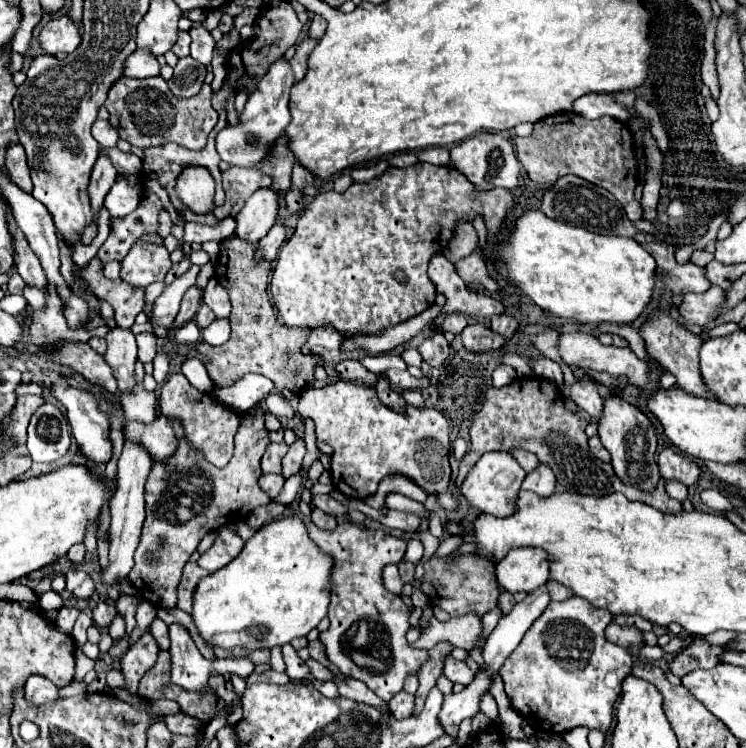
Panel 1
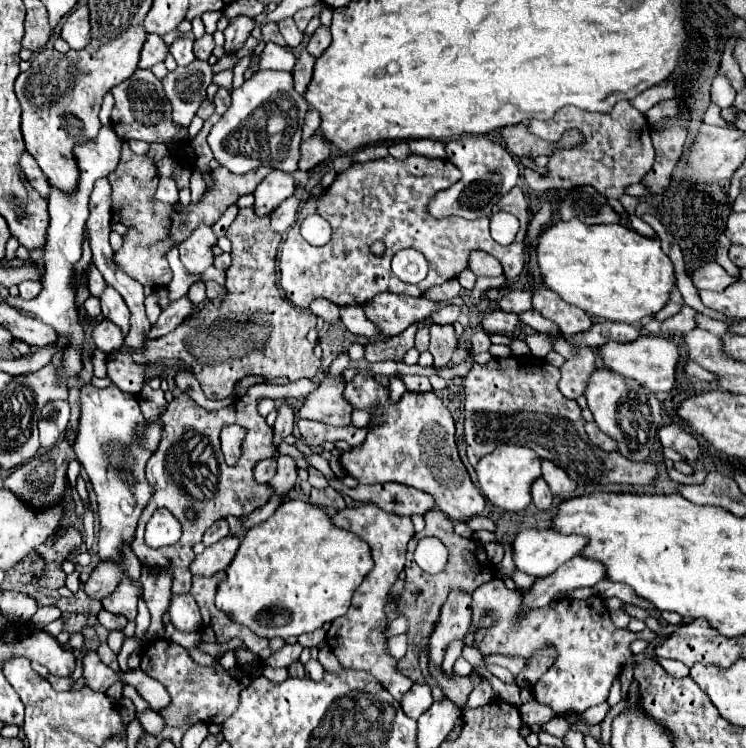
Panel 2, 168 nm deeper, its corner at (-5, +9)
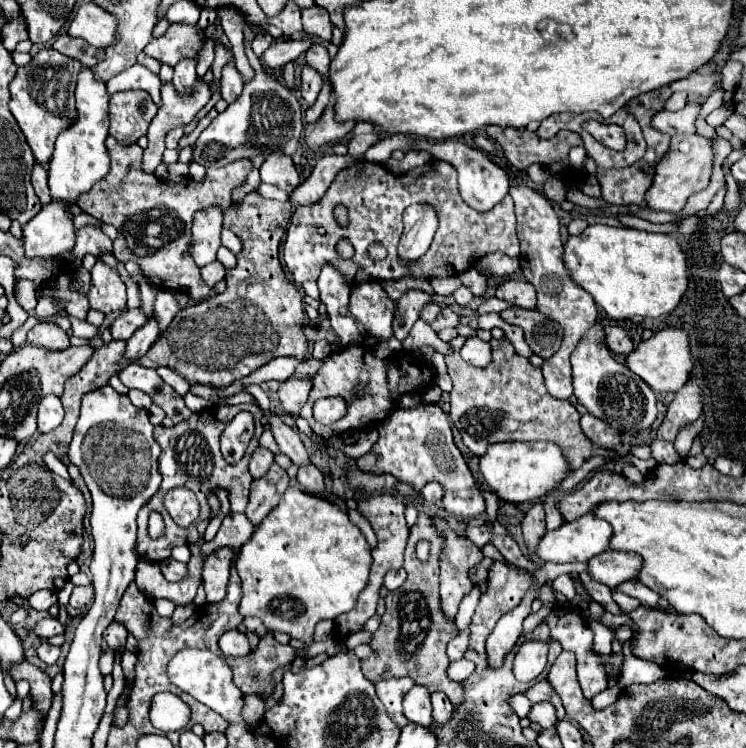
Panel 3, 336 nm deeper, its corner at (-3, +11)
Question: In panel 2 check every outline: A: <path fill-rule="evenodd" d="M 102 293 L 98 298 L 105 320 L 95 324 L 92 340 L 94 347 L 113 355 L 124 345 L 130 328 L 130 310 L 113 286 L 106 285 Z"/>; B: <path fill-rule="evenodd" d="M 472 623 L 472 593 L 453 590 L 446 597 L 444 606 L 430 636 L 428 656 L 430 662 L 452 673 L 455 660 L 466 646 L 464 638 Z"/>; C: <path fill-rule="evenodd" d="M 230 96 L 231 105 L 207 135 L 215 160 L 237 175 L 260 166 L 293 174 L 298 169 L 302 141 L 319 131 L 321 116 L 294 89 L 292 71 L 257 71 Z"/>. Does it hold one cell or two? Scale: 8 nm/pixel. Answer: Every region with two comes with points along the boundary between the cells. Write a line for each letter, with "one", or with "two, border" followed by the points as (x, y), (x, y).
A: two, border (105, 319), (113, 321), (125, 335)
B: two, border (463, 639), (458, 638), (449, 644), (445, 649), (442, 662), (439, 664)
C: two, border (311, 108), (305, 114), (301, 128), (302, 140)

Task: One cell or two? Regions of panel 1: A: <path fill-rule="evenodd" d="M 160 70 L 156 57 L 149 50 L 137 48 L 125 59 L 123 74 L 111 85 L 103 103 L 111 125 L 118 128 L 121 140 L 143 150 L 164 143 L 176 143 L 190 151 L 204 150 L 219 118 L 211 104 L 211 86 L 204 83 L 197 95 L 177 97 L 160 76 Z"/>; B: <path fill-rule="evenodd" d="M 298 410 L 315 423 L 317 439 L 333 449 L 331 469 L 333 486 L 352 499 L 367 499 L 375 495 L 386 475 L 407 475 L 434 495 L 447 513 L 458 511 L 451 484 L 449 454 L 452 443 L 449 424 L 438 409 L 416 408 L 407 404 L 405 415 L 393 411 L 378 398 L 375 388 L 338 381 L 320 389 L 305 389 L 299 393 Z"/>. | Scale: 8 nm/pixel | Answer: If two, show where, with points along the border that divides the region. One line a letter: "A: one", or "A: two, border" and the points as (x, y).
A: two, border (122, 74), (133, 78), (159, 75)
B: one

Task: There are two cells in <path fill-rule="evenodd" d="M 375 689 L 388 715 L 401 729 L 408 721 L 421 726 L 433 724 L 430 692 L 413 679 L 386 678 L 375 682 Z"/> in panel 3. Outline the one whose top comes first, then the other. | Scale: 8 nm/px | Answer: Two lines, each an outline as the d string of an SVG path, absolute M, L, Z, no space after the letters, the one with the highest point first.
M408 677L386 678L375 682L376 696L379 696L380 700L383 701L388 715L401 729L408 723L404 716L402 700L415 685L416 682Z
M415 685L402 700L404 716L408 721L421 726L433 724L430 692L421 685Z

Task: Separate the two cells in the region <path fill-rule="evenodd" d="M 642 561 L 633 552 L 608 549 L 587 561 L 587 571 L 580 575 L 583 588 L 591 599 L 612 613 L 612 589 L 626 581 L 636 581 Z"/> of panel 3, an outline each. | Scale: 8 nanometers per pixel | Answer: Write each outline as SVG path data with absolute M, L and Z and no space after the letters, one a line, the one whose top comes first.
M608 549L587 561L586 572L593 580L614 589L626 581L636 581L640 569L642 561L639 555Z
M584 572L580 575L583 588L586 589L591 599L600 603L606 610L606 612L612 613L612 589L606 584L601 584L596 580L593 580L588 574Z

